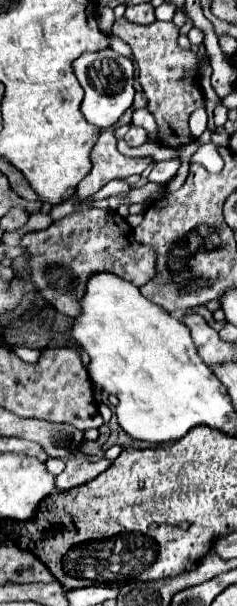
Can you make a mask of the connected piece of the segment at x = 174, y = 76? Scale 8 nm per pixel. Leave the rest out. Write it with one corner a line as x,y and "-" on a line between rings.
119,18
115,20
111,34
125,40
133,50
133,56
139,66
139,80
147,96
147,110
155,116
159,126
157,140
171,148
193,142
193,138
187,134
187,118
191,116
193,110
205,106
205,96
197,84
181,82
181,78
187,76
187,70
195,66
197,56
191,50
179,48
177,44
179,28
173,22
155,20
153,24
141,26
141,24
131,24
125,18

